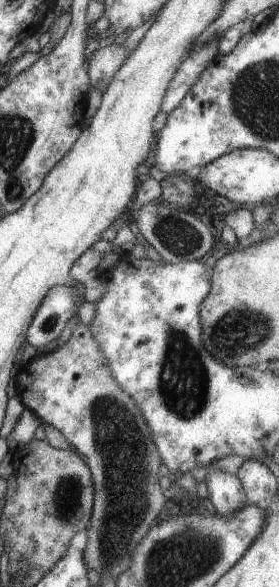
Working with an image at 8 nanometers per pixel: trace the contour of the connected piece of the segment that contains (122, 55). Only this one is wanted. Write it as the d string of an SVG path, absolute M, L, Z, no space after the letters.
M111 44L106 47L93 45L95 51L90 60L89 75L94 87L102 90L103 94L114 73L128 60L129 54L125 47Z

